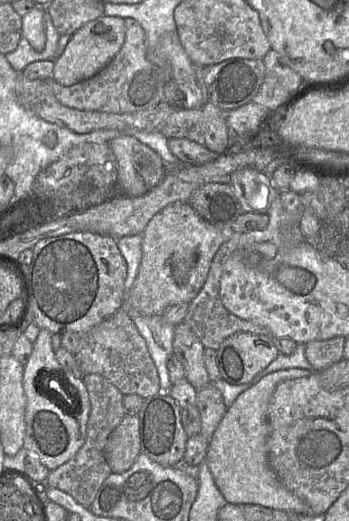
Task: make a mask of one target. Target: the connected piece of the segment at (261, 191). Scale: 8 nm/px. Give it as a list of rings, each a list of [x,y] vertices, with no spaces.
[[[249,167],[236,170],[231,176],[230,184],[242,210],[248,213],[266,214],[280,193],[271,178]]]

